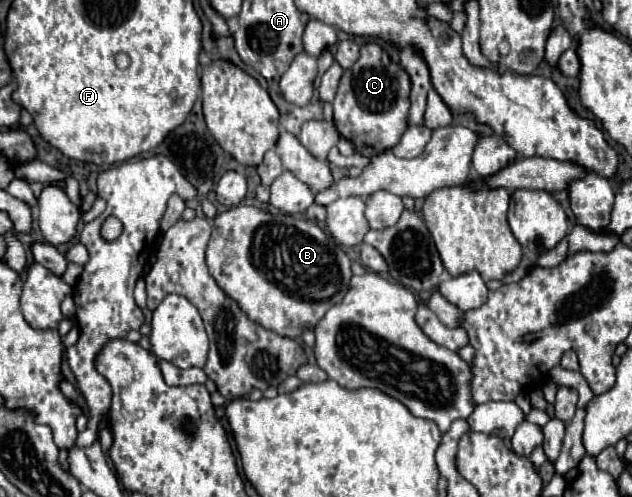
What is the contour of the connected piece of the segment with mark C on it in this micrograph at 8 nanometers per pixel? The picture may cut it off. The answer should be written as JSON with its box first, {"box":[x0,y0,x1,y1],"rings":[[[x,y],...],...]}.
{"box":[334,42,410,158],"rings":[[[366,42],[360,48],[360,58],[348,70],[344,70],[334,106],[334,124],[340,136],[350,140],[362,156],[374,158],[380,152],[390,150],[408,128],[410,110],[410,76],[408,72],[390,60],[386,50],[378,42]]]}

